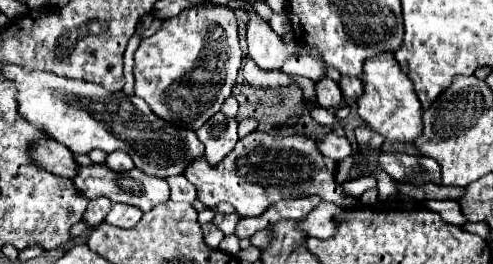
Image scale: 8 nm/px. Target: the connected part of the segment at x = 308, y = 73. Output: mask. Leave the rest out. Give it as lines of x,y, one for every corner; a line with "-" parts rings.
291,55
291,57
283,63
281,71
283,71
283,73
289,73
289,75
309,77
309,79
316,82
325,76
326,65
321,61
311,59
311,57

